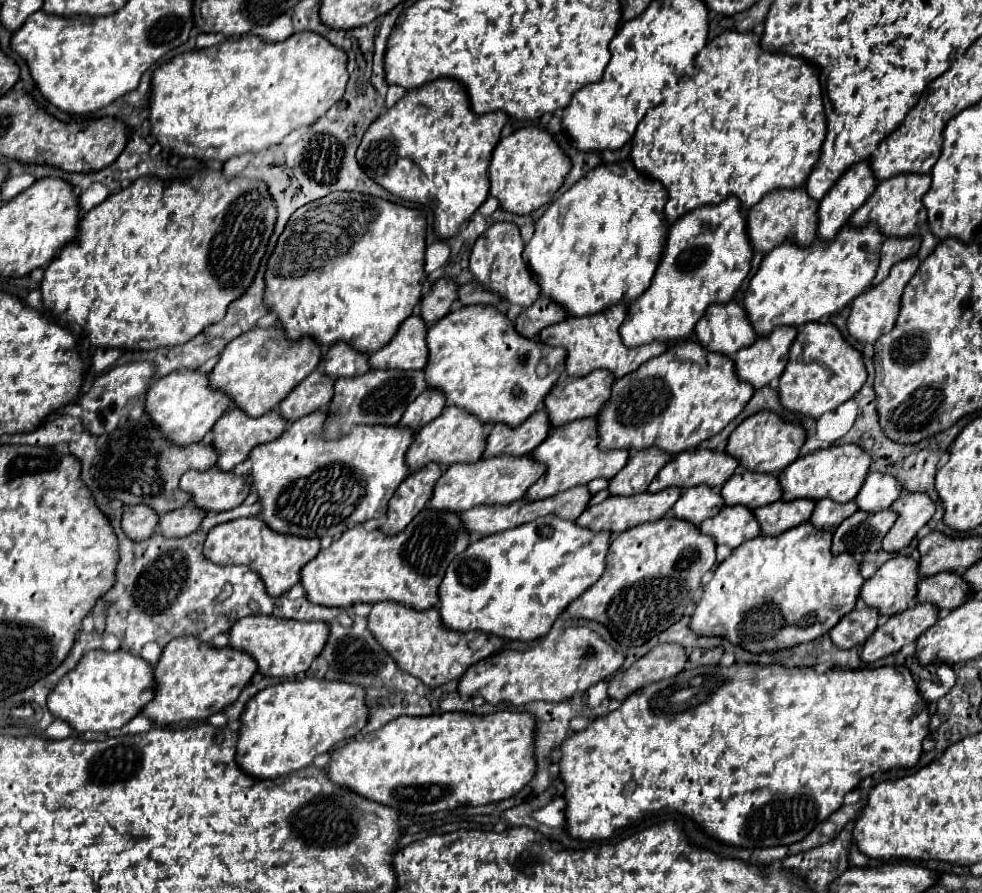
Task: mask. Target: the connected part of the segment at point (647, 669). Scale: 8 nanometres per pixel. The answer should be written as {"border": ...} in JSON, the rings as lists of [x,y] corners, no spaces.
{"border":[[[663,643],[653,647],[645,657],[635,661],[627,671],[619,671],[609,679],[609,697],[615,701],[625,701],[637,689],[675,677],[687,663],[687,653],[681,645]]]}

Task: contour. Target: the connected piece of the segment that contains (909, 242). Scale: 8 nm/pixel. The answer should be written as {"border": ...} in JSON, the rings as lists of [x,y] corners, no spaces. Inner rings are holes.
{"border":[[[919,237],[885,239],[885,241],[883,241],[883,247],[881,247],[881,263],[879,263],[877,275],[875,275],[875,279],[873,279],[873,285],[879,285],[879,283],[889,275],[889,269],[891,269],[895,263],[913,257],[913,255],[919,251],[919,245],[921,245],[921,239],[919,239]]]}

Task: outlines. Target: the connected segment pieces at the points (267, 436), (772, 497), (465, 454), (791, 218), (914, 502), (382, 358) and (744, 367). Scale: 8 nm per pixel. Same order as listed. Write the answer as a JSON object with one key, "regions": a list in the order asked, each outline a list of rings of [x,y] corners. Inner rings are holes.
{"regions":[[[[239,409],[227,411],[227,413],[215,423],[215,427],[213,427],[213,441],[211,441],[211,445],[217,449],[217,455],[219,455],[215,467],[221,469],[221,471],[231,471],[231,467],[235,467],[235,465],[239,465],[241,461],[247,459],[249,451],[251,451],[255,445],[269,443],[269,441],[277,439],[277,437],[283,433],[285,427],[287,427],[287,423],[279,417],[277,411],[265,413],[265,415],[255,417],[255,419],[253,419],[253,417],[247,417],[247,415],[245,415],[243,411],[239,411]]],[[[739,467],[721,487],[721,497],[727,507],[743,505],[753,511],[777,501],[781,497],[781,489],[775,477],[767,473],[749,473]]],[[[449,405],[443,409],[443,413],[437,419],[427,423],[415,435],[413,443],[407,449],[405,463],[411,473],[423,469],[429,463],[437,463],[437,465],[441,465],[441,469],[447,469],[453,463],[475,463],[481,459],[483,445],[485,445],[483,423],[477,417],[469,415],[467,411],[461,411],[455,405]]],[[[783,189],[769,193],[759,205],[751,207],[747,213],[747,235],[755,251],[769,253],[781,243],[793,243],[799,247],[809,247],[817,231],[817,207],[819,203],[807,195],[805,189]]],[[[909,493],[901,495],[891,505],[891,509],[897,513],[897,521],[883,537],[881,549],[887,553],[897,553],[907,547],[917,531],[931,519],[931,515],[935,513],[935,505],[925,493]]],[[[407,317],[395,337],[369,357],[371,369],[423,369],[427,363],[425,323],[421,317]]],[[[777,327],[769,337],[759,337],[749,349],[741,349],[733,359],[739,381],[761,389],[773,379],[779,379],[795,335],[797,329],[793,327]]]]}

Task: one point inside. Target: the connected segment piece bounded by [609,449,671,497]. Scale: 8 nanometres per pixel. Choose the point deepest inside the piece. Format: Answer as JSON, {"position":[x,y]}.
{"position":[634,478]}

